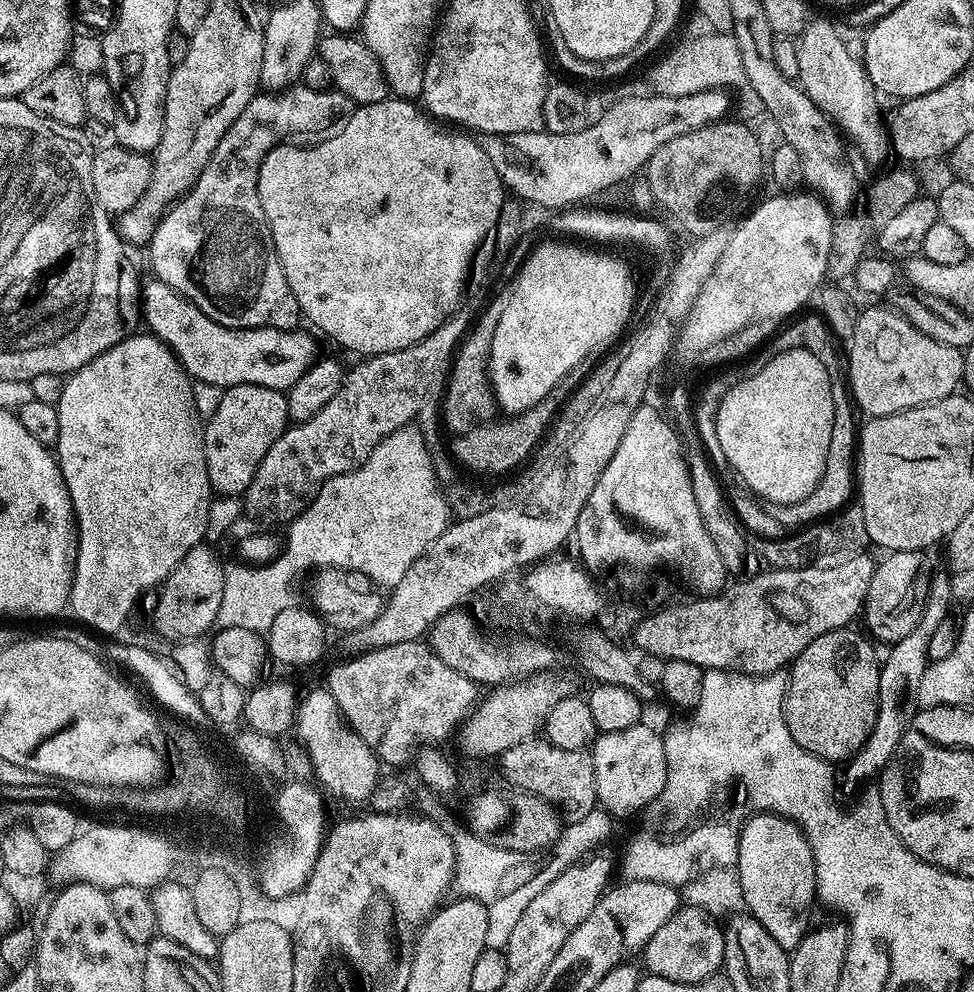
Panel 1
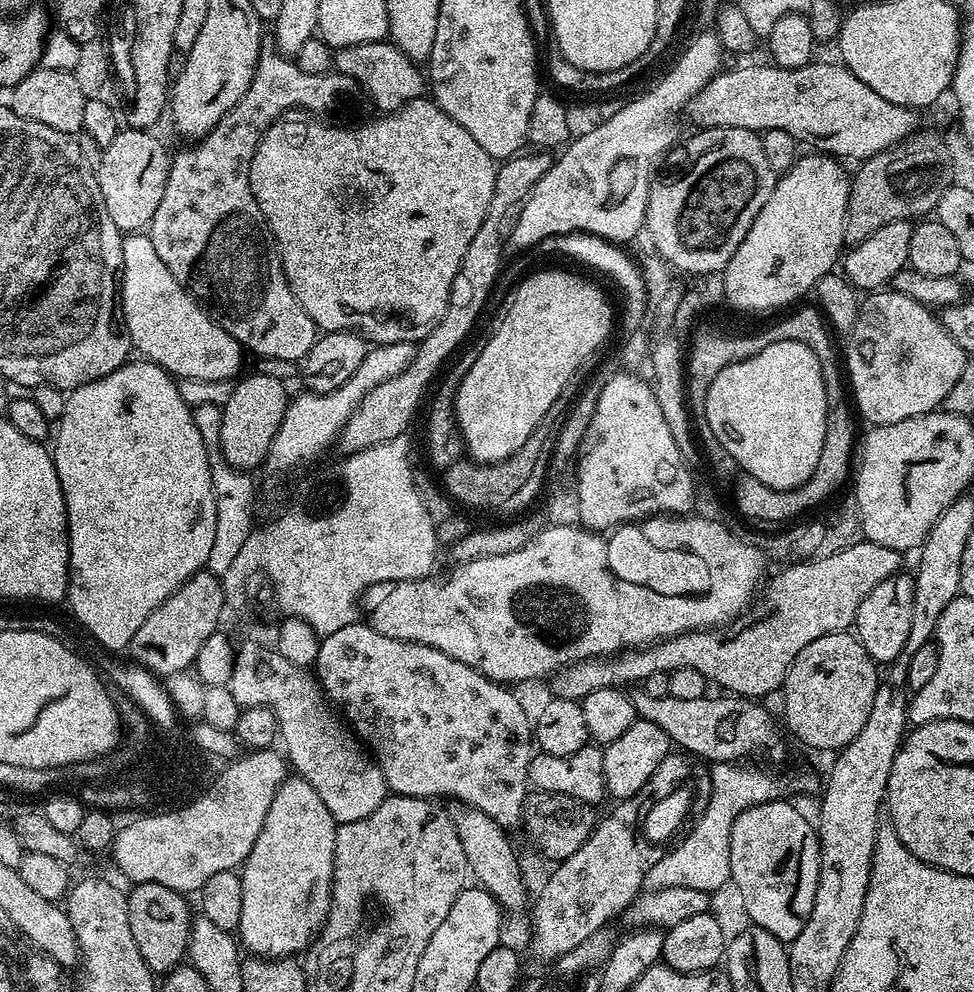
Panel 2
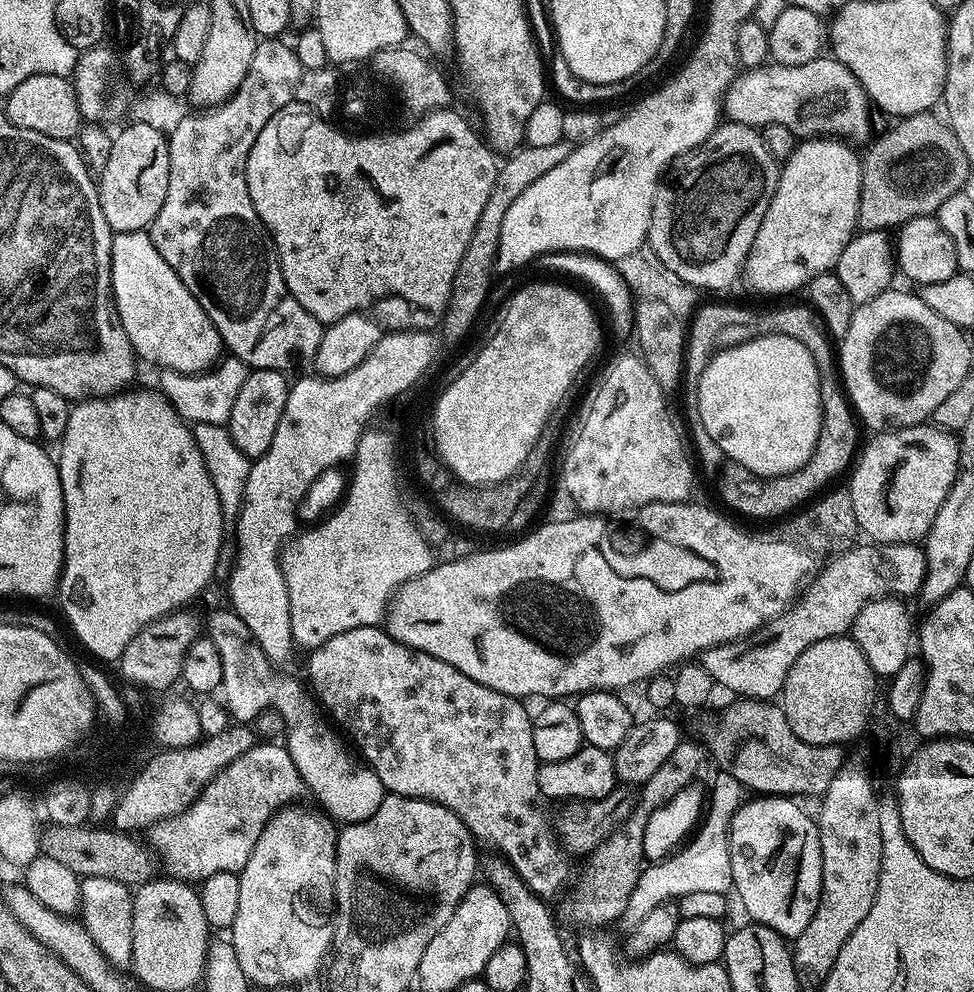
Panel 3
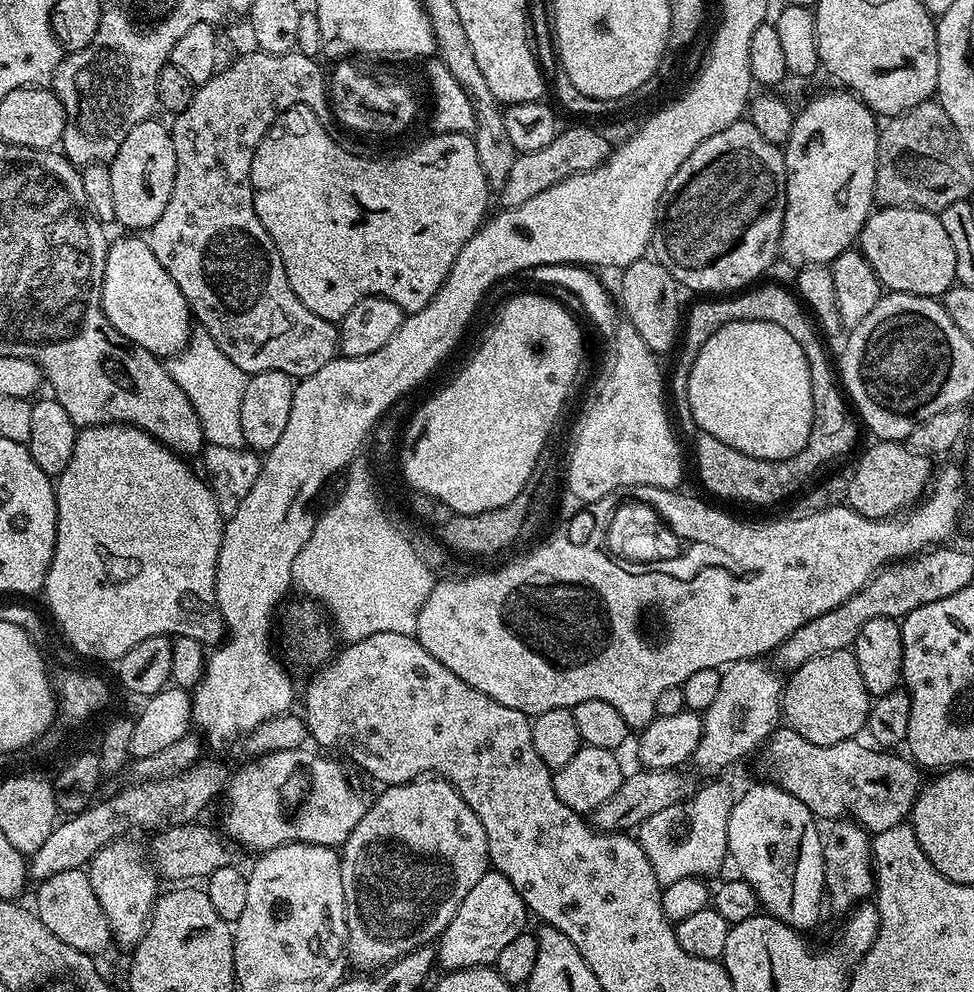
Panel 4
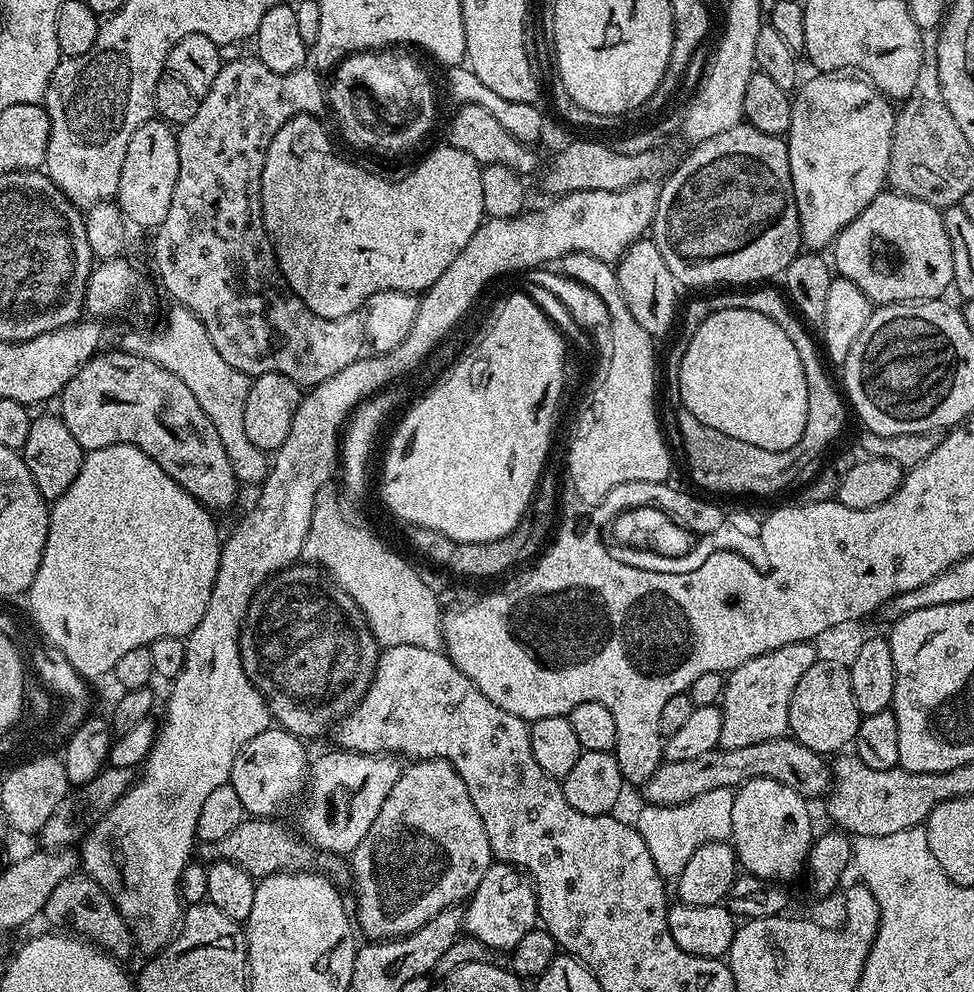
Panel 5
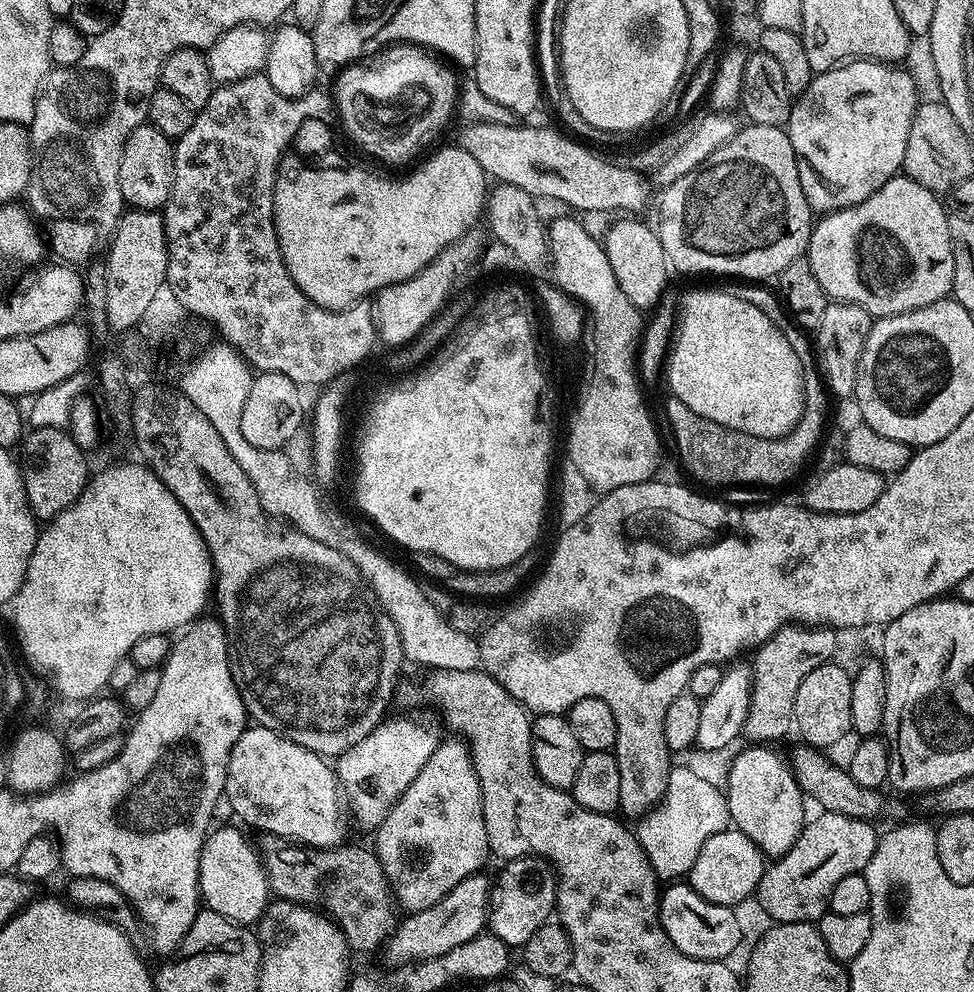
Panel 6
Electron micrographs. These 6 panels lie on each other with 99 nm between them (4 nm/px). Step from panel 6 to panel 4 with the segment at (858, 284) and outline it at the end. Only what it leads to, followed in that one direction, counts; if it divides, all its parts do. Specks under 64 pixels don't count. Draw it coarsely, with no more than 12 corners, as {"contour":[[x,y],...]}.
{"contour":[[877,207],[858,251],[888,292],[957,283],[935,212]]}

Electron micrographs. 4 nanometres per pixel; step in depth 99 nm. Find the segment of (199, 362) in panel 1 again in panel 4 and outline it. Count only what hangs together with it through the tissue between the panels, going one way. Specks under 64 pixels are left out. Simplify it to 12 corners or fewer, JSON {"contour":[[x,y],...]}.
{"contour":[[113,239],[102,306],[129,345],[176,356],[194,331],[147,239]]}

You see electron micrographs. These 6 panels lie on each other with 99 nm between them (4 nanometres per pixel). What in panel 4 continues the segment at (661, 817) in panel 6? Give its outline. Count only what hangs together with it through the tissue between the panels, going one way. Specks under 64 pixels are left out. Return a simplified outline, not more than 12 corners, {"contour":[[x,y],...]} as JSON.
{"contour":[[708,782],[689,807],[688,840],[638,839],[661,885],[726,864],[730,785]]}

